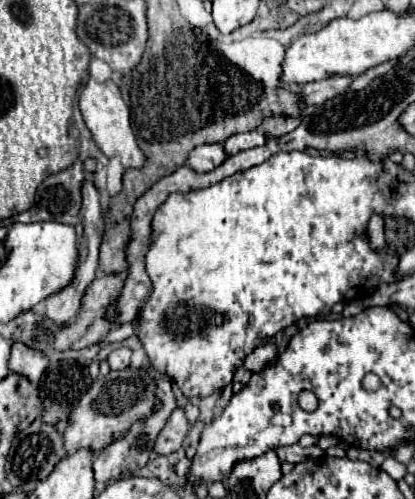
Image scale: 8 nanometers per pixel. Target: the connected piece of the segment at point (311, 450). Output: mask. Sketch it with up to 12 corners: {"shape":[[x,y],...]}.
{"shape":[[289,445],[275,449],[281,461],[301,463],[319,457],[317,445]]}

